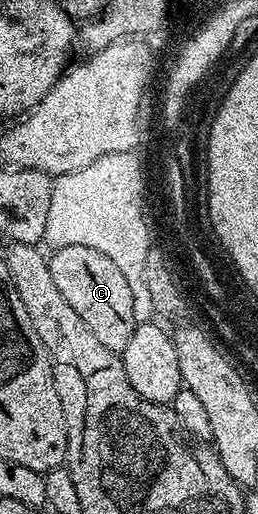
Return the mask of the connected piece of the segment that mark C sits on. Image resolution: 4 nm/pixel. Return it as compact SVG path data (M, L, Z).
M90 246L57 248L48 256L48 265L50 274L54 274L54 283L62 290L62 298L74 306L78 318L90 326L94 338L111 352L123 353L138 321L134 318L134 294L130 294L130 282L126 282L122 270L106 254L98 254Z

